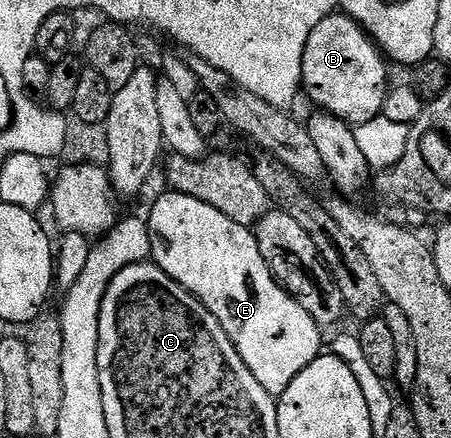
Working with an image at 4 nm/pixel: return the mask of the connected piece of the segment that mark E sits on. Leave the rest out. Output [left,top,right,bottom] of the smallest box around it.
[148,193,323,396]

